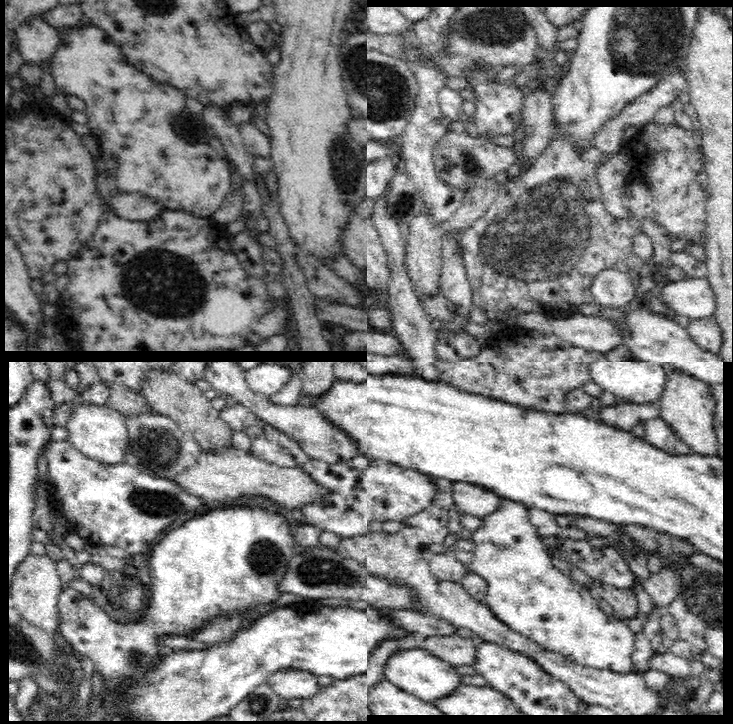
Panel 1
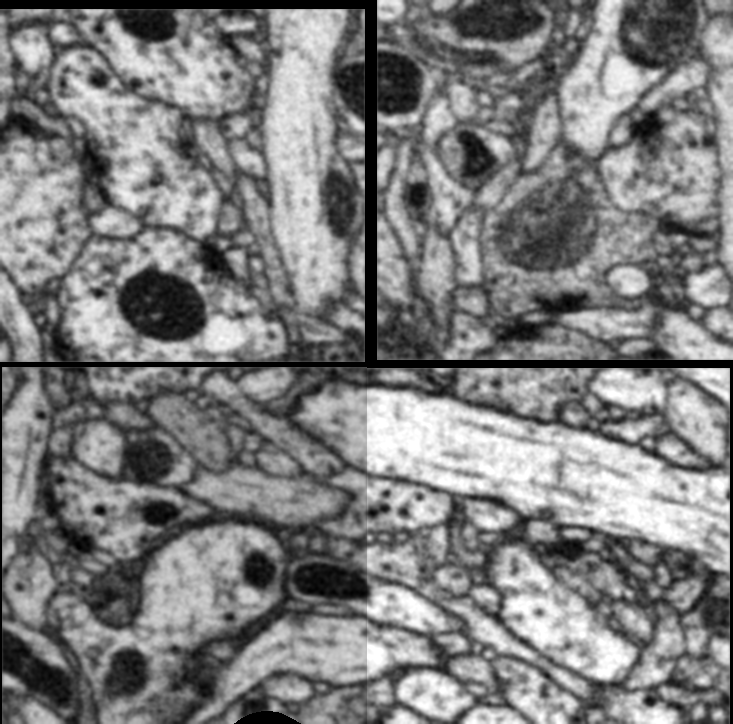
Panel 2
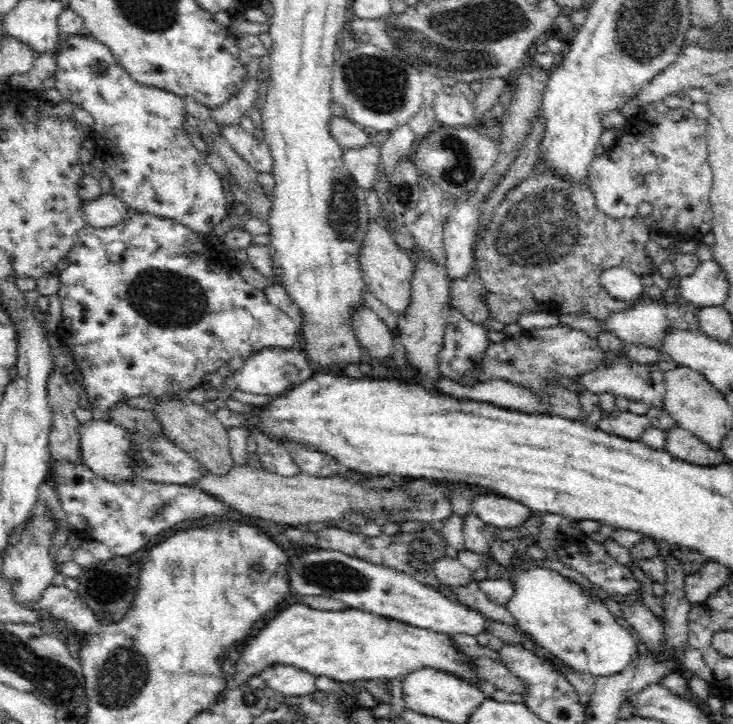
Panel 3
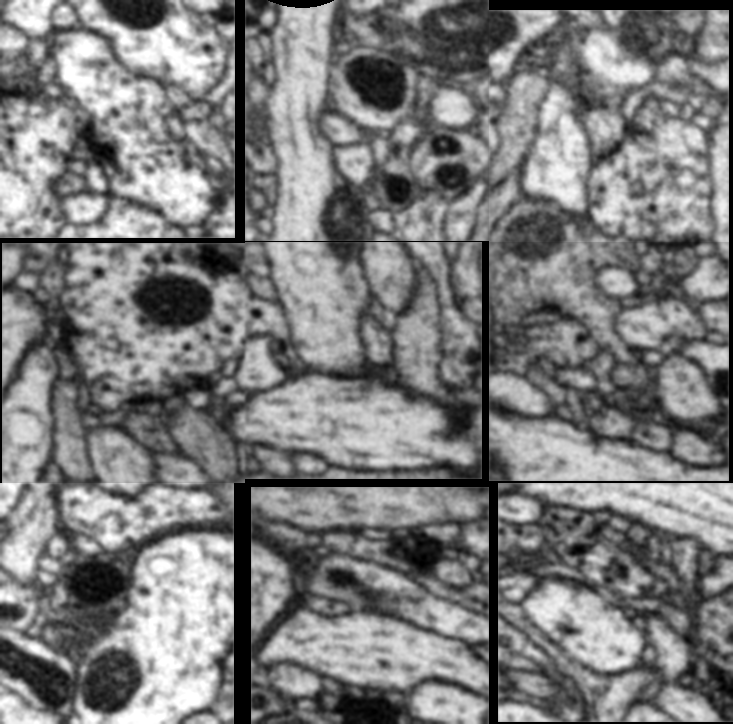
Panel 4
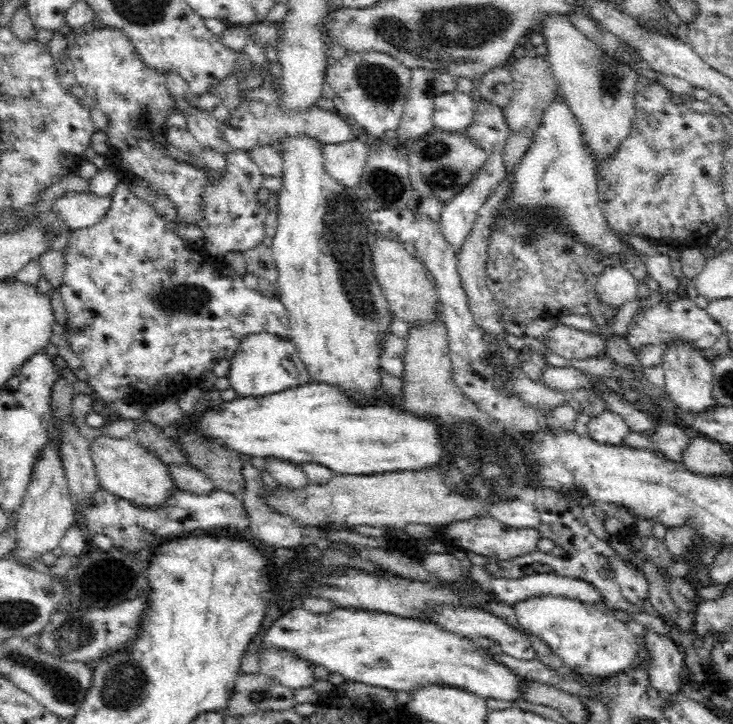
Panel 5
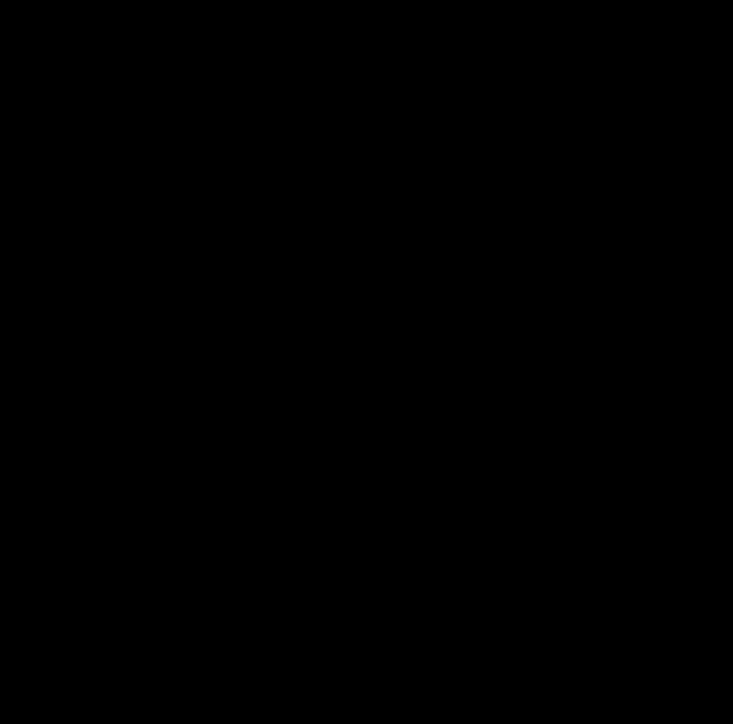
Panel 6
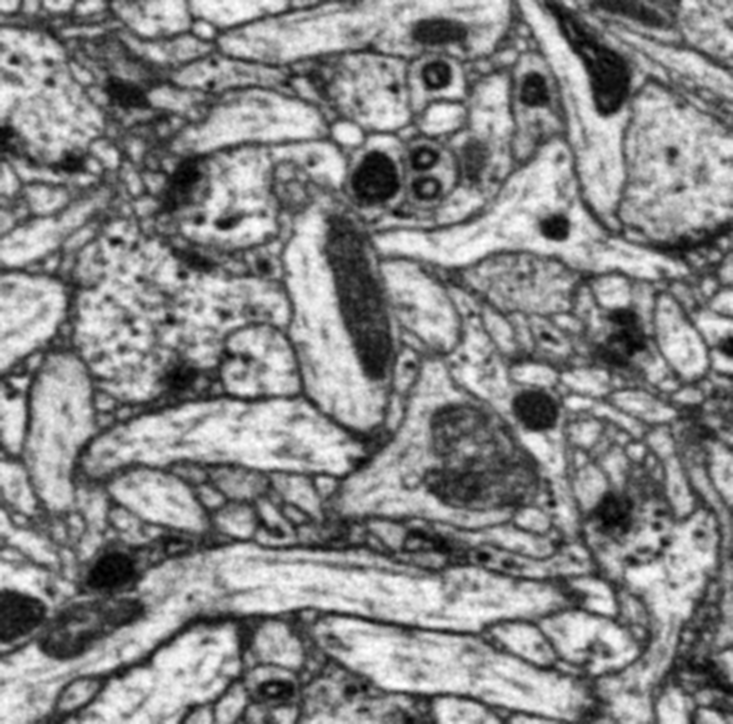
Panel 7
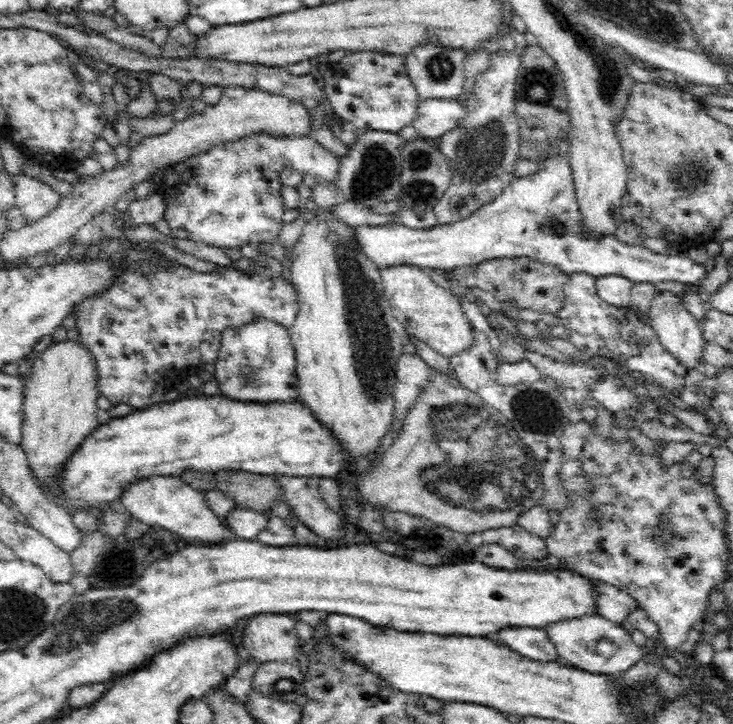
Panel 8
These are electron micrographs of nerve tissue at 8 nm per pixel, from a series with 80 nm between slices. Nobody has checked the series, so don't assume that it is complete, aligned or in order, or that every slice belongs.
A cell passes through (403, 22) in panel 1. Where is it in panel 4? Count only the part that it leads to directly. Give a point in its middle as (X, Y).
(363, 0)

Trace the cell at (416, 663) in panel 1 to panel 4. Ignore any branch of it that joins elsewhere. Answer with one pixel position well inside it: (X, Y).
(444, 702)

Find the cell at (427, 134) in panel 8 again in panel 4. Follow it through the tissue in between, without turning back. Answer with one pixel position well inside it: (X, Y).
(452, 109)

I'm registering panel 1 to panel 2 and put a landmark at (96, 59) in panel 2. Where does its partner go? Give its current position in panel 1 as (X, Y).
(103, 39)

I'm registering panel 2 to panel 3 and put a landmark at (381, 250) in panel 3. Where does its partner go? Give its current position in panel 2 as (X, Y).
(391, 248)

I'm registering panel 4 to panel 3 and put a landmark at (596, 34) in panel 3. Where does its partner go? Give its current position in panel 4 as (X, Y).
(591, 44)

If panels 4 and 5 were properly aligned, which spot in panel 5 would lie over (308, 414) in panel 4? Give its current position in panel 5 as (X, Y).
(315, 419)

